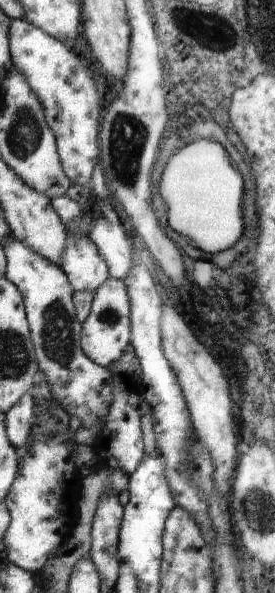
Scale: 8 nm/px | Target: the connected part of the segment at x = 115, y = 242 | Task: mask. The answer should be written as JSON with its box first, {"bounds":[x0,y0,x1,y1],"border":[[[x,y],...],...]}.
{"bounds":[89,216,132,280],"border":[[[109,216],[91,222],[89,238],[107,263],[108,276],[124,280],[132,265],[132,245],[123,227]]]}

